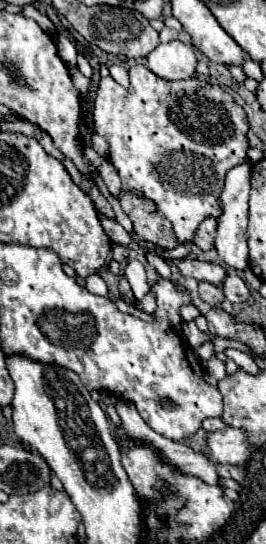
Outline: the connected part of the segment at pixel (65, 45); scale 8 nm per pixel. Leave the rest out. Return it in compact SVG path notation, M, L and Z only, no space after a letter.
M57 37L57 39L55 39L55 45L57 45L57 49L59 49L61 59L63 59L69 67L75 67L75 65L77 65L77 47L75 47L75 43L71 43L67 37Z

